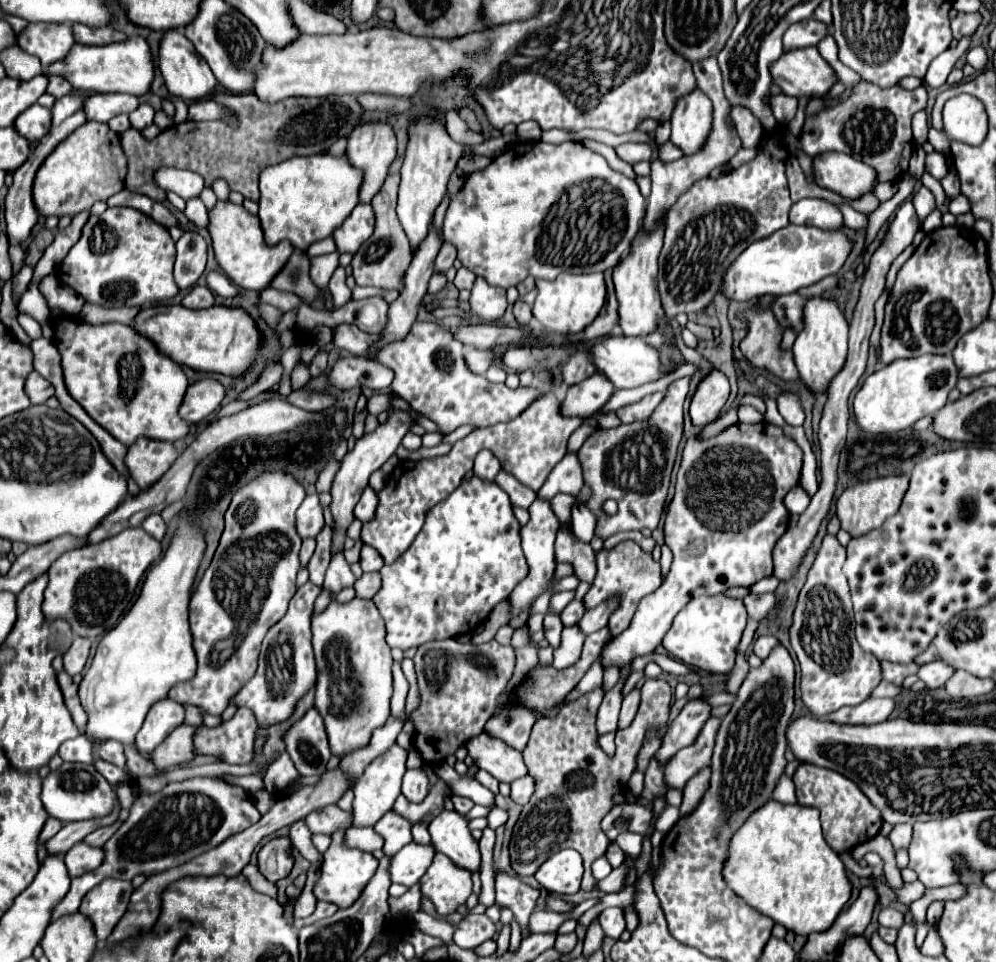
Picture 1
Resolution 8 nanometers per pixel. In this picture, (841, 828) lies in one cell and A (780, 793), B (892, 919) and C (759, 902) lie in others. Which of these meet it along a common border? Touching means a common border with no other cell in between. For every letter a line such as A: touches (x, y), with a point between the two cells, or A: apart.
A: touches (795, 788)
B: apart
C: touches (821, 825)

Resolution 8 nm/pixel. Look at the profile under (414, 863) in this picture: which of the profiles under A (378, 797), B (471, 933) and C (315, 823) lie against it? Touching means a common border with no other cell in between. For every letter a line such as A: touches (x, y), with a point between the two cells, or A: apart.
A: apart
B: apart
C: apart

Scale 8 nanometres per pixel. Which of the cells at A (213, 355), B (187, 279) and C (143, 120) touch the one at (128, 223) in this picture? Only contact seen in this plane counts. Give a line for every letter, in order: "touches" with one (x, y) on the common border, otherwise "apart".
A: touches (153, 304)
B: touches (173, 267)
C: apart

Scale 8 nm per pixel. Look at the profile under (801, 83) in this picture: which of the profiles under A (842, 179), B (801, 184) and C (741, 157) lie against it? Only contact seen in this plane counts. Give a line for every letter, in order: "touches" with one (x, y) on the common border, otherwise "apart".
A: apart
B: apart
C: apart

